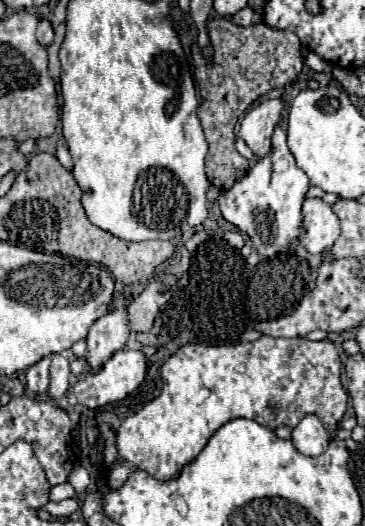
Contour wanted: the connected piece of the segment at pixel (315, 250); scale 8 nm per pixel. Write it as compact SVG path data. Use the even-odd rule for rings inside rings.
M307 198L303 202L303 226L305 234L301 236L301 244L309 254L323 254L341 234L331 204L321 198Z

